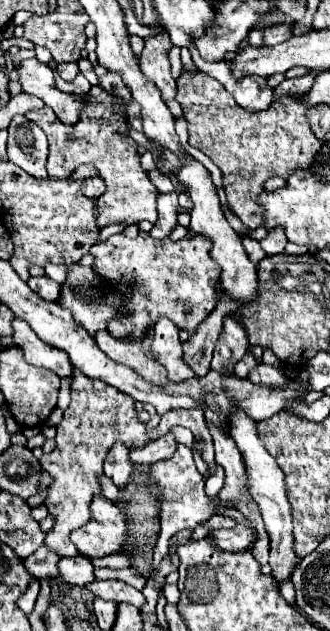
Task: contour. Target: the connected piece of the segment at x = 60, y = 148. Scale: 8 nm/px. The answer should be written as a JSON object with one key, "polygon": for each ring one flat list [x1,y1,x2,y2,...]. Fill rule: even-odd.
{"polygon":[[48,106,38,110,38,122,36,122,48,136,50,142,50,154,46,162,46,170,50,178,68,178,80,164,90,162,96,166,98,174,106,182,106,192,98,200,98,226,108,224,138,224,142,220,156,222,156,198,158,190,150,182,148,174,140,166,140,154,138,144,130,138,130,124,128,116,120,114,114,122,106,122,102,126,102,120,98,124,80,124,76,126,64,126,53,110]]}

